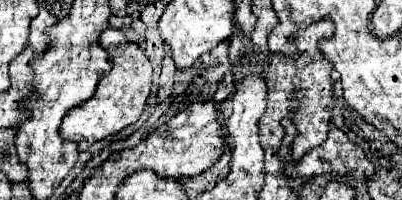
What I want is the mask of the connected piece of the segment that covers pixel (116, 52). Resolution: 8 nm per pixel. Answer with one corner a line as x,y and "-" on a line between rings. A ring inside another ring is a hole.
107,28
101,34
101,46
111,54
111,70
97,84
93,98
87,100
83,106
71,110
71,114
63,118
63,126
59,128
63,138
67,138
69,142
77,142
79,150
87,150
93,142
99,142
135,124
151,94
151,80
153,80
151,62
147,60
139,44
127,42
125,34
123,36
121,34
123,34
121,30
113,28

